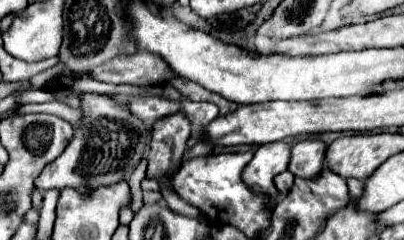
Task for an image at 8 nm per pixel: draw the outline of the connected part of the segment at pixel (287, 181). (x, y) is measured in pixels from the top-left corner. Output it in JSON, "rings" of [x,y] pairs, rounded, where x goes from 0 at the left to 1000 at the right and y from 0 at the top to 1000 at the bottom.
{"rings":[[[710,708],[710,717],[696,717],[691,733],[681,733],[681,775],[691,783],[691,800],[696,800],[696,817],[705,817],[715,792],[720,792],[720,775],[725,775],[725,750],[730,750],[730,733]]]}

